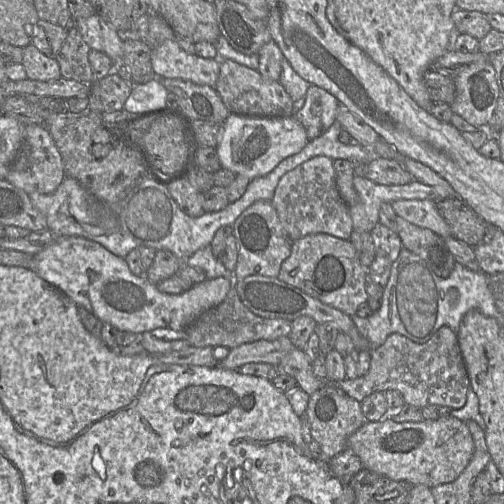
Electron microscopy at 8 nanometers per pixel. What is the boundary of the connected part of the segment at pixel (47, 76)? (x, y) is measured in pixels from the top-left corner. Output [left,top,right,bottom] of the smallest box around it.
[21,43,62,81]

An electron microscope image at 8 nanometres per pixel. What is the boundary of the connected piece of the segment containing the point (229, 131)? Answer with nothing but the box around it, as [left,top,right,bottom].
[216,114,308,180]

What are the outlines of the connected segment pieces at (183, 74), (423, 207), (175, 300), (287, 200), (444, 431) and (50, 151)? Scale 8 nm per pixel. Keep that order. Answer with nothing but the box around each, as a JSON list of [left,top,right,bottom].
[[151,39,220,86],[391,200,451,238],[30,236,234,335],[271,156,353,241],[348,414,474,488],[5,124,65,194]]

